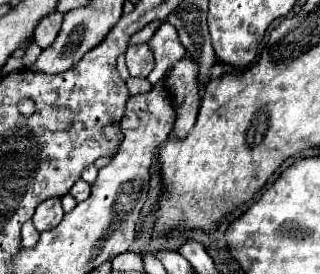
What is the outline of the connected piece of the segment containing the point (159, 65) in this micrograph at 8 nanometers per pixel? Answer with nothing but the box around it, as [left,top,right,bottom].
[148,21,186,85]

